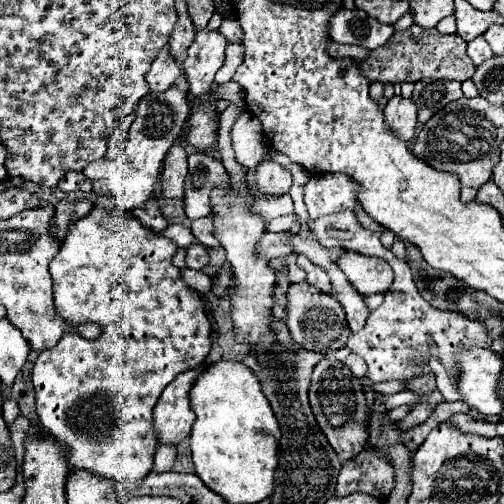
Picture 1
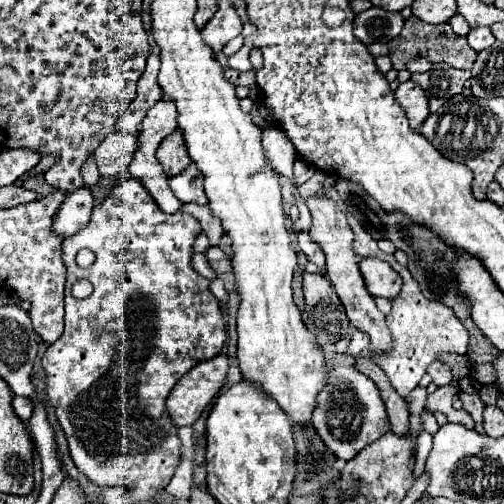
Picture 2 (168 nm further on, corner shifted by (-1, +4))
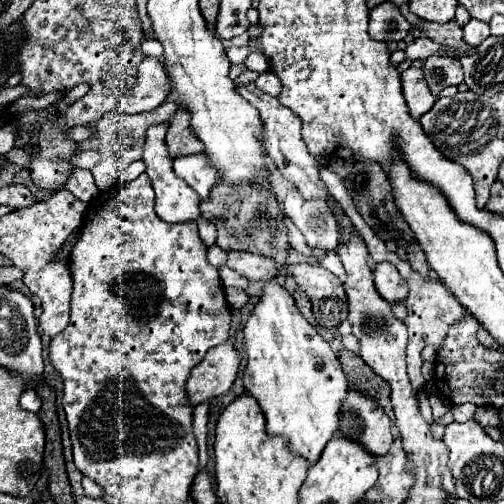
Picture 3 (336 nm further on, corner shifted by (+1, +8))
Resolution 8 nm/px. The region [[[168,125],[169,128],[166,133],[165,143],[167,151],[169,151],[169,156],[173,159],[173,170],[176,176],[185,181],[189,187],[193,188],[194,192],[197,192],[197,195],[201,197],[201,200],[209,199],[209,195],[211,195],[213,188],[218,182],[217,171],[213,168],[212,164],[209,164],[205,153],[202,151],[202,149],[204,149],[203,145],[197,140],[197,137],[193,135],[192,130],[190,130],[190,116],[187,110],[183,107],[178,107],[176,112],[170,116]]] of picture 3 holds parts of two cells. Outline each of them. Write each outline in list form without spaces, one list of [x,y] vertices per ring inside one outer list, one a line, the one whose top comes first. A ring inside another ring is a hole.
[[[178,107],[170,116],[168,125],[165,143],[172,159],[202,152],[204,147],[190,130],[190,116],[185,108]]]
[[[205,153],[180,156],[173,159],[173,170],[179,178],[186,182],[201,200],[209,199],[209,195],[218,182],[217,171],[209,164]]]

